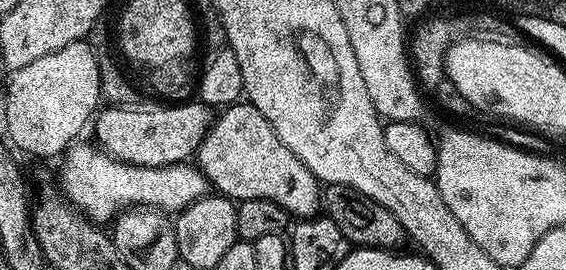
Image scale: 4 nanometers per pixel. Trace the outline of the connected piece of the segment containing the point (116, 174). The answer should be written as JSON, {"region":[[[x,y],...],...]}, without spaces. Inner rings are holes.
{"region":[[[74,142],[69,145],[64,153],[61,164],[61,180],[59,187],[65,193],[65,199],[79,212],[85,213],[94,222],[109,222],[121,215],[122,212],[134,206],[148,206],[164,210],[169,214],[176,214],[189,204],[194,204],[210,191],[211,185],[196,163],[184,162],[182,164],[168,164],[167,166],[139,166],[116,160],[102,152],[96,143],[81,144]]]}

